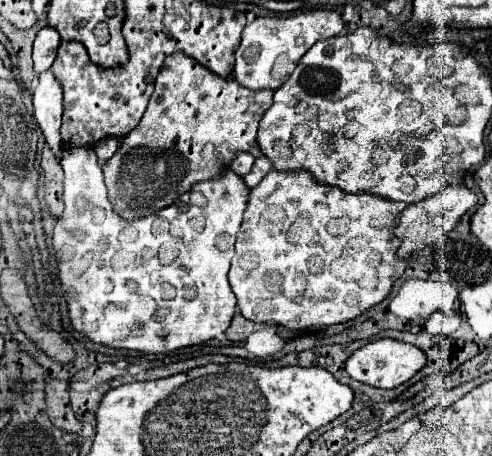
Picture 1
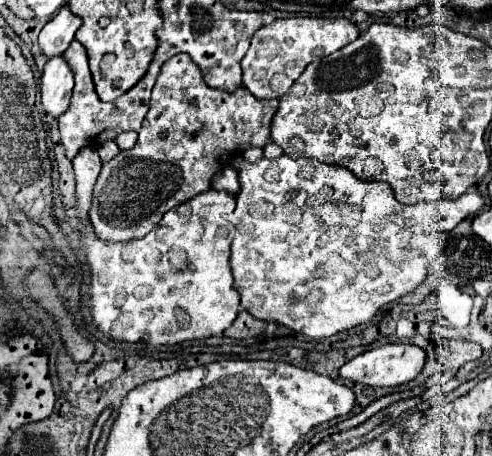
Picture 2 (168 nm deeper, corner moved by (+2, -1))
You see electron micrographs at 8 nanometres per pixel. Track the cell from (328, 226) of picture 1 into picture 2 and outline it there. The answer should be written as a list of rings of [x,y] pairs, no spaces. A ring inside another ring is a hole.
[[[281,156],[275,160],[261,158],[255,164],[243,162],[237,168],[237,172],[239,172],[239,180],[241,180],[241,192],[237,196],[237,208],[231,214],[231,222],[235,224],[235,238],[231,242],[231,260],[229,262],[231,262],[235,290],[241,296],[241,308],[257,320],[271,320],[271,322],[283,324],[283,326],[287,326],[295,332],[301,332],[305,336],[311,336],[311,338],[333,336],[339,330],[349,330],[353,326],[369,322],[383,304],[395,302],[397,298],[415,290],[427,274],[427,266],[433,260],[431,256],[439,254],[441,238],[437,232],[433,232],[429,228],[429,224],[433,222],[433,216],[435,216],[435,206],[429,202],[403,206],[401,202],[397,202],[393,190],[383,182],[361,182],[349,170],[345,170],[341,166],[323,164],[313,158],[295,158],[293,160],[289,156]]]

